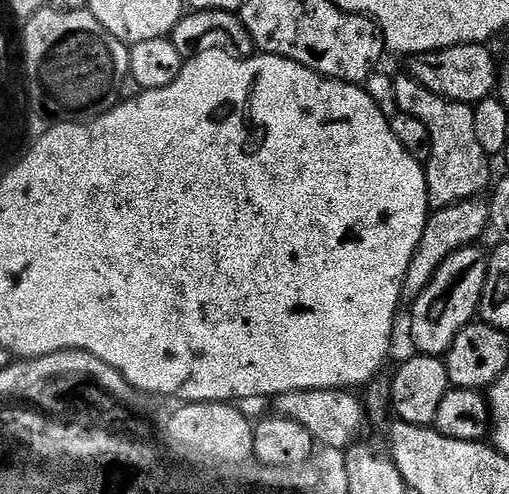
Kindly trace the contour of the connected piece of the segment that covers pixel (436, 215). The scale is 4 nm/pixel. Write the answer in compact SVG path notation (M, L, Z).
M488 200L460 201L451 207L433 209L423 227L423 239L419 239L419 247L407 267L404 300L409 303L416 301L419 295L423 295L427 283L431 283L435 271L439 271L439 267L443 263L447 263L447 259L451 259L451 255L455 255L455 251L476 246L480 242L477 240L484 235L485 229L487 233L489 228Z

